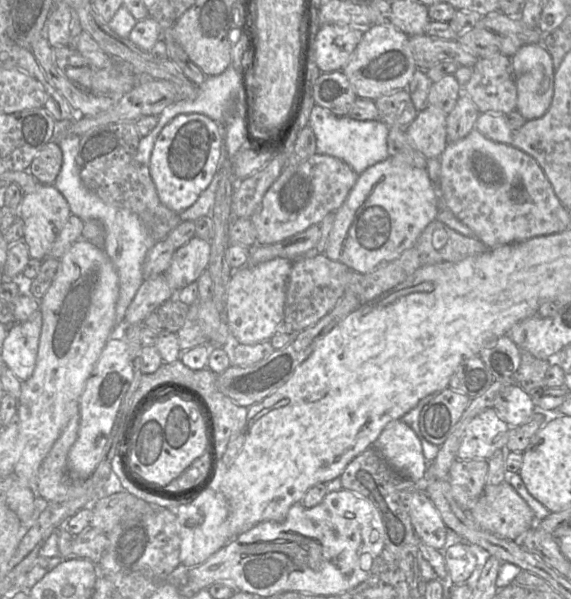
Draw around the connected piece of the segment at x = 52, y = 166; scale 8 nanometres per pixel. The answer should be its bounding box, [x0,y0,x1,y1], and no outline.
[28,143,63,185]

